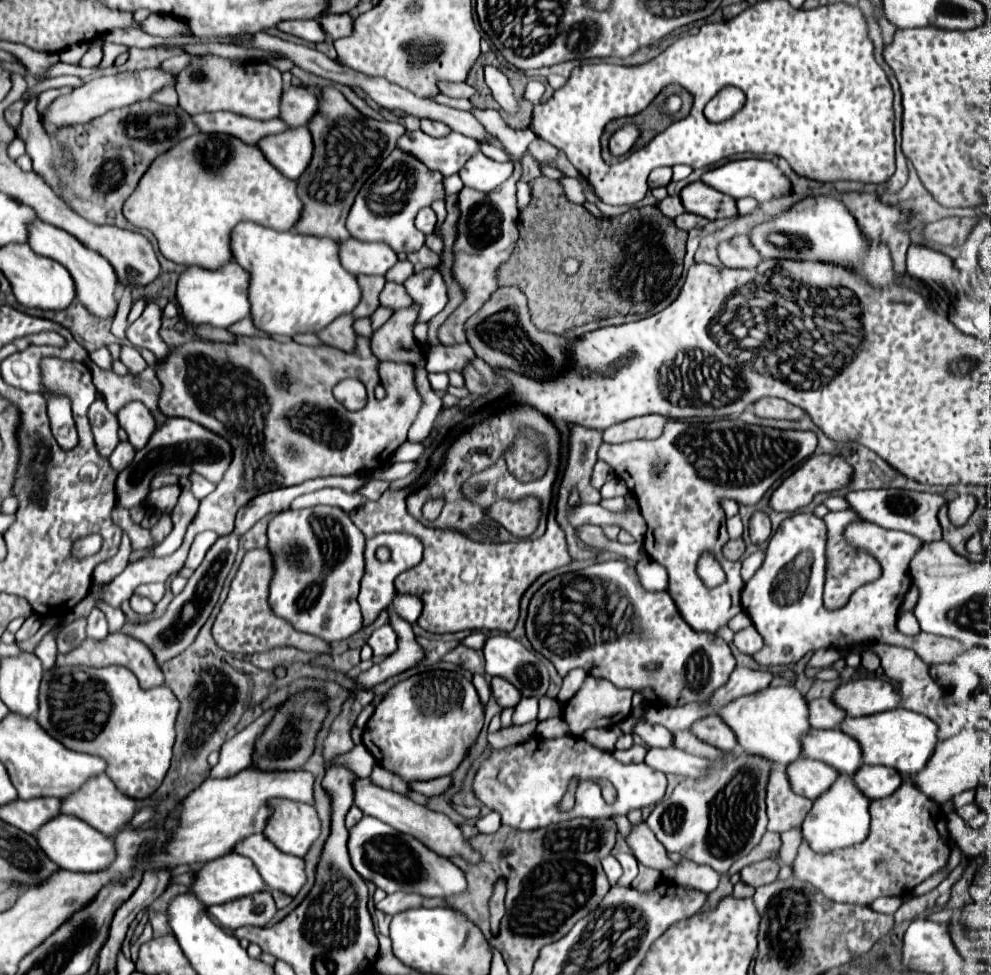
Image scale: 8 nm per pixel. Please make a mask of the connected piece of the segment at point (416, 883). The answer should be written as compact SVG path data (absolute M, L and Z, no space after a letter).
M363 816L351 830L349 830L349 854L353 868L377 888L385 890L387 894L403 890L415 892L421 896L451 896L461 894L467 888L467 880L461 868L457 868L451 860L435 854L423 842L409 834L401 834L389 824Z

